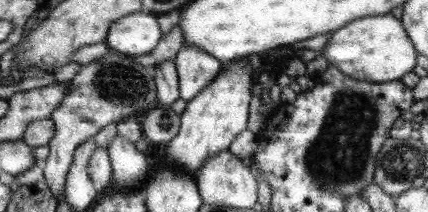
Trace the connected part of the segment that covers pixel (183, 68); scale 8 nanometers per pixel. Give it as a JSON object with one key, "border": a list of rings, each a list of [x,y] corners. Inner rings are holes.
{"border":[[[182,45],[173,59],[179,97],[191,100],[220,72],[221,62],[194,45]]]}

